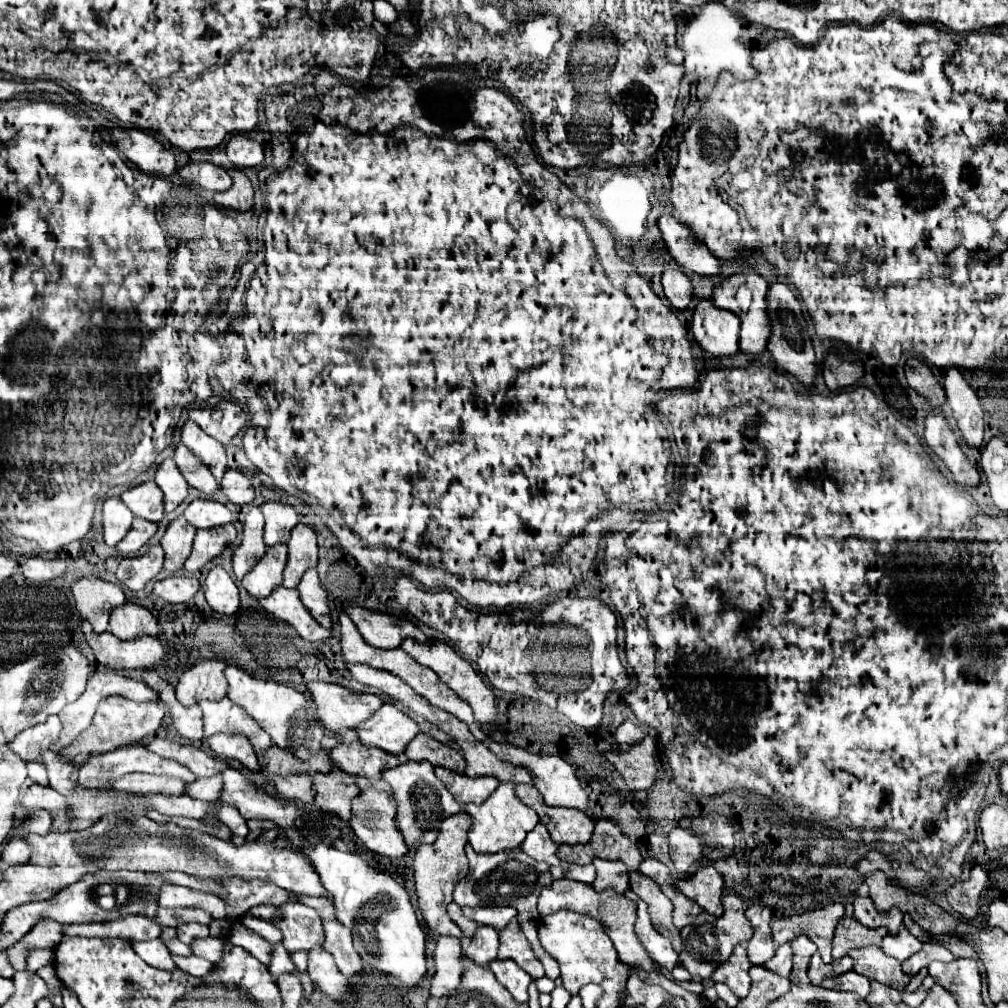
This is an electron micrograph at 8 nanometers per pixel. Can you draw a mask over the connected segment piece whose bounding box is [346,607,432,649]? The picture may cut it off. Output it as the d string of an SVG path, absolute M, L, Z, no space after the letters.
M360 607L346 609L346 615L354 621L364 641L378 649L398 649L404 639L414 639L420 643L432 641L408 619L398 619L380 611L368 611Z

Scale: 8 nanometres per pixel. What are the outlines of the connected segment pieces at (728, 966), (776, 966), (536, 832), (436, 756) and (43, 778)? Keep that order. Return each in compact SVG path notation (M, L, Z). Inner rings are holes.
M742 945L734 947L734 953L712 973L712 981L720 981L730 987L736 997L746 997L750 991L750 971L752 963Z
M780 945L776 949L776 955L764 963L766 969L782 975L782 977L788 977L790 971L792 971L792 951L790 951L790 945Z
M538 823L528 835L526 841L522 843L522 851L526 855L530 855L536 861L544 861L548 865L560 865L558 859L558 845L552 843L546 827L542 823Z
M424 733L416 735L416 739L408 743L406 755L412 761L430 761L432 765L440 765L440 767L446 767L446 769L452 769L458 773L464 773L464 767L466 767L464 757L456 749L452 749Z
M38 761L26 763L26 767L28 767L28 777L30 777L34 783L38 783L38 785L42 785L42 787L48 785L48 773L46 773L46 767L44 767L42 763L38 763Z

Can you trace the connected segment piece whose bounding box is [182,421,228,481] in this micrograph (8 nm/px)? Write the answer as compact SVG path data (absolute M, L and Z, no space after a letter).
M186 421L182 427L182 443L192 449L214 473L214 477L220 481L224 471L228 469L226 465L226 451L222 443L212 439L208 433L204 433L194 421Z

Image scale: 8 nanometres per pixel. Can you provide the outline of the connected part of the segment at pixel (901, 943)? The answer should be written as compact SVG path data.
M904 925L900 927L898 935L886 935L886 939L882 941L882 951L898 961L906 961L910 955L914 955L920 949L922 943L914 935L910 935Z

